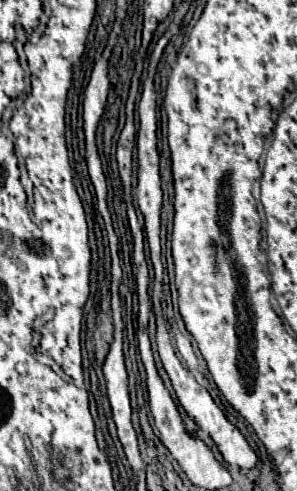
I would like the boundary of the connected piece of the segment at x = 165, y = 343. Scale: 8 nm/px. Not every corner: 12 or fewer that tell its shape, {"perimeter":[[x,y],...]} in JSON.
{"perimeter":[[153,309],[161,363],[179,405],[241,469],[257,453],[177,359],[163,309]]}

